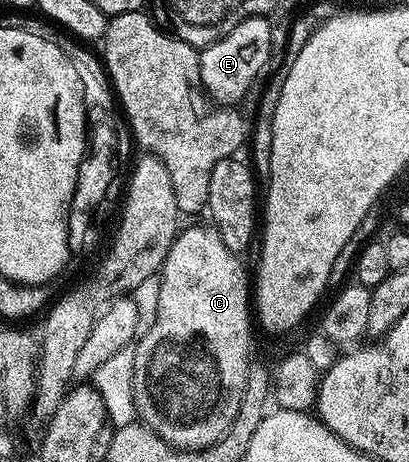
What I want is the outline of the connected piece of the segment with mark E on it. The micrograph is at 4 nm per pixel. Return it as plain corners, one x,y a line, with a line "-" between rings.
249,16
226,36
207,44
198,53
200,78
207,96
219,106
238,106
250,92
254,79
266,68
270,60
272,31
266,16

